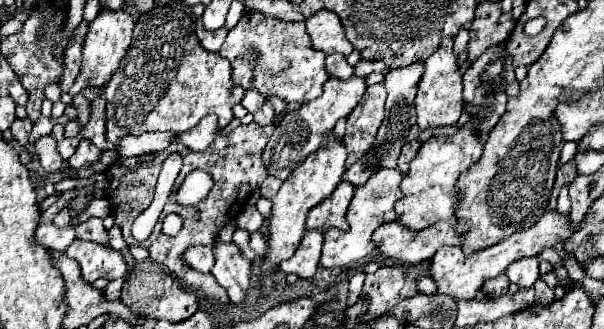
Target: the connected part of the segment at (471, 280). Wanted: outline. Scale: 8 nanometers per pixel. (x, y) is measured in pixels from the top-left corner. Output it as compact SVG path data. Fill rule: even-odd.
M548 211L542 215L542 219L538 223L534 223L530 229L526 231L518 231L512 237L506 237L502 243L496 243L494 247L486 247L486 251L478 251L478 255L466 257L462 253L462 249L458 245L454 247L442 247L438 249L438 253L432 259L432 267L430 267L430 277L436 283L436 293L438 295L448 295L454 301L460 299L474 299L476 291L484 285L486 279L496 277L500 273L506 271L506 267L510 263L514 263L514 259L520 257L530 257L530 255L538 255L540 249L544 247L552 247L558 239L566 241L572 235L572 227L570 227L570 219L560 215L558 211Z

